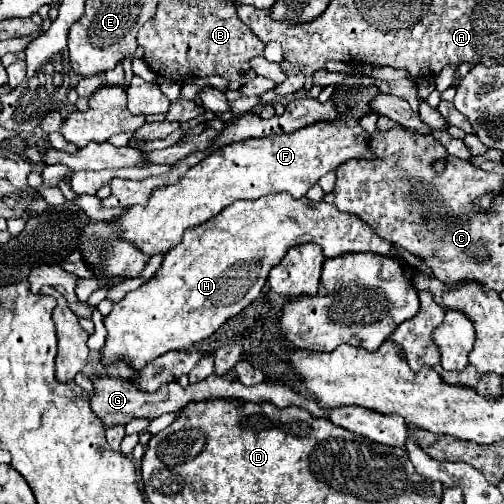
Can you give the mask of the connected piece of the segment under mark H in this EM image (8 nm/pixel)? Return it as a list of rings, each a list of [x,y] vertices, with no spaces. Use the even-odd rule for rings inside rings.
[[[277,192],[271,196],[261,196],[251,202],[249,200],[233,202],[213,220],[189,228],[183,234],[183,240],[177,246],[173,246],[171,252],[165,254],[163,266],[157,270],[157,274],[137,290],[125,294],[123,300],[113,304],[111,314],[105,316],[105,328],[109,334],[105,346],[99,352],[101,364],[107,366],[115,362],[125,362],[133,370],[141,370],[145,368],[145,364],[149,364],[151,360],[169,350],[187,350],[191,344],[209,338],[227,318],[239,314],[245,306],[249,306],[255,298],[259,298],[269,270],[281,262],[281,258],[291,246],[307,242],[319,244],[325,252],[325,258],[335,258],[347,252],[375,252],[403,260],[397,248],[389,244],[389,240],[381,240],[381,236],[377,236],[377,232],[373,232],[369,224],[359,220],[359,216],[339,212],[335,204],[327,204],[325,200],[317,202],[315,206],[305,196],[297,200],[285,192],[281,194]]]

